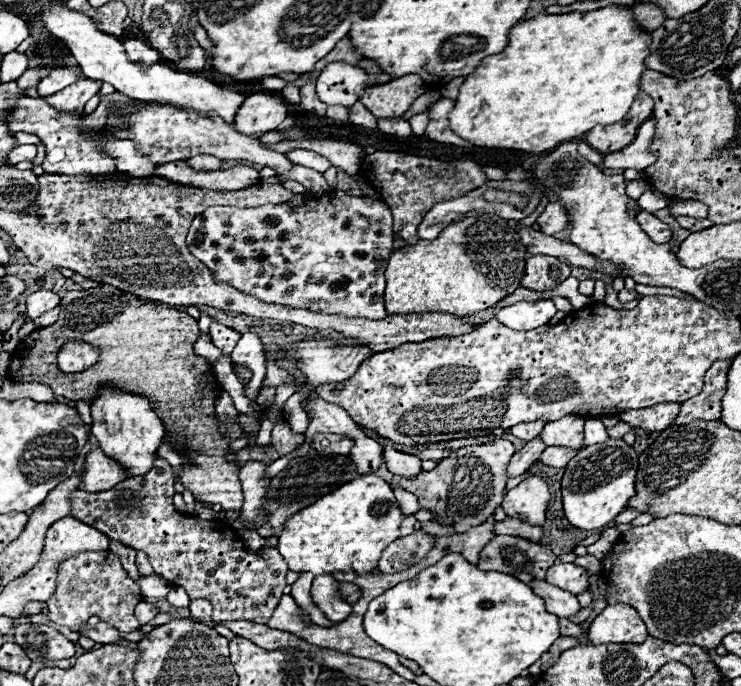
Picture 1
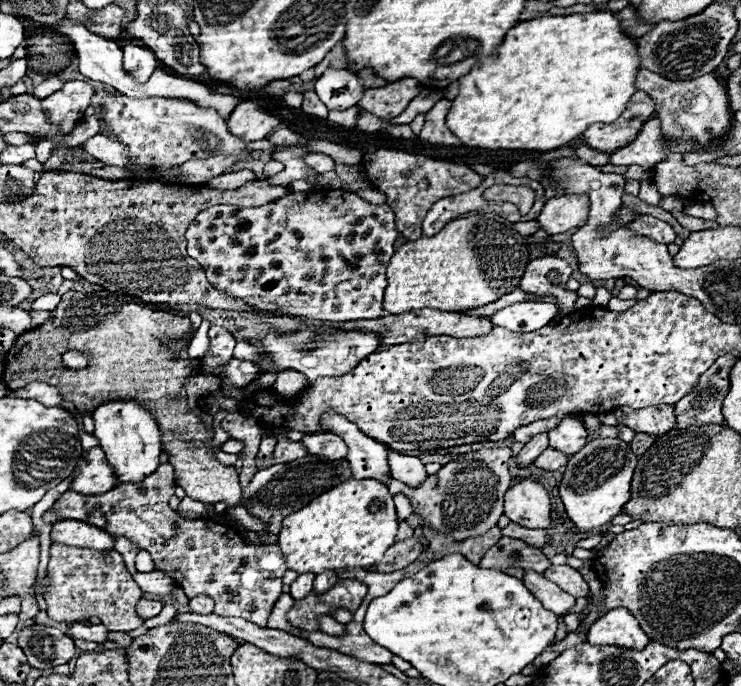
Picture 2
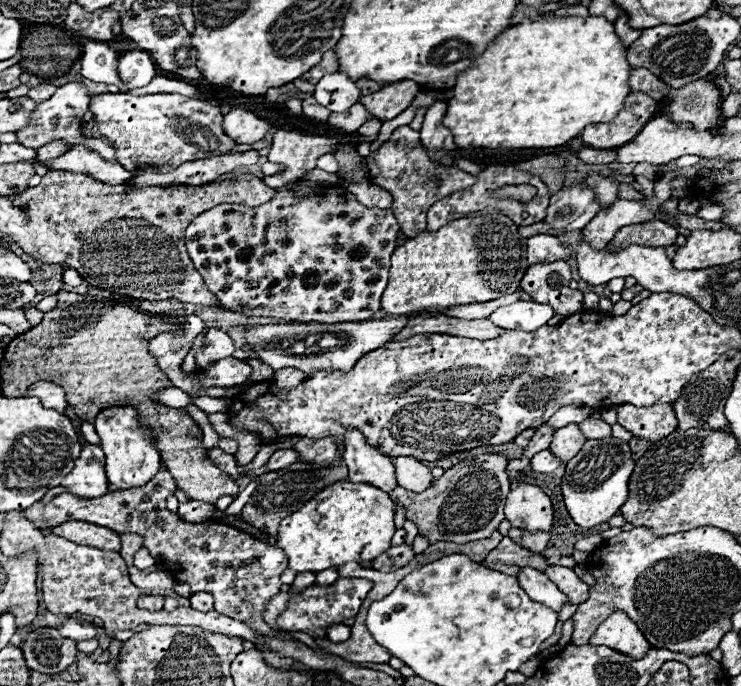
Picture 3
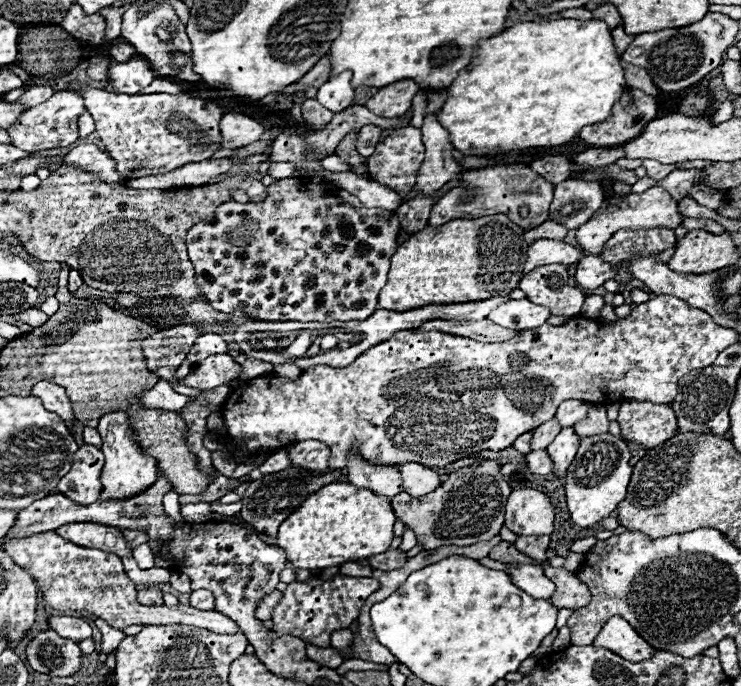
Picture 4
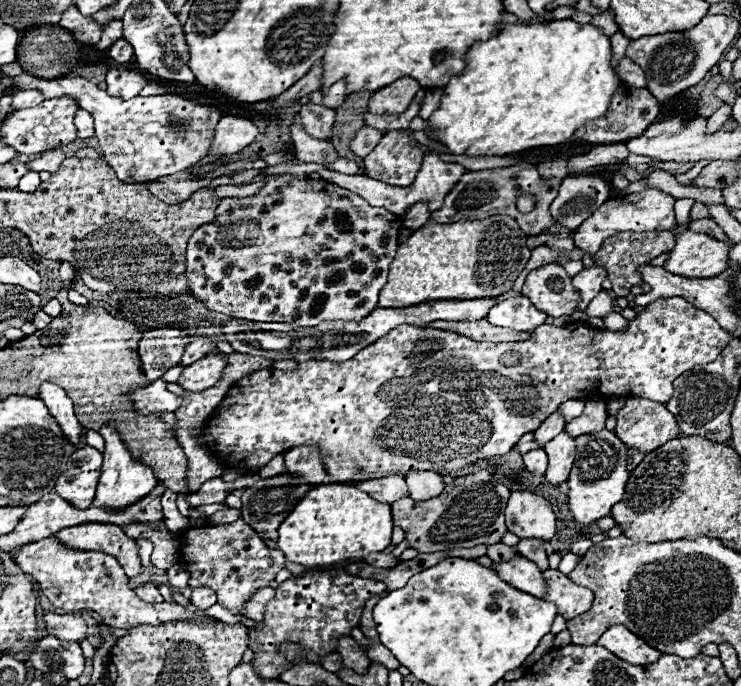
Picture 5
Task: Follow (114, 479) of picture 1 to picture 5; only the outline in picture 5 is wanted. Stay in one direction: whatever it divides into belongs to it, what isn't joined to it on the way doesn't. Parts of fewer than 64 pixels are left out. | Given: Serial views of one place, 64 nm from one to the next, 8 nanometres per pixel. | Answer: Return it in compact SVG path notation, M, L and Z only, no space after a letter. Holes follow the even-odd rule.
M84 446L70 456L70 464L58 476L58 496L76 508L88 508L94 500L100 478L102 454L96 448Z

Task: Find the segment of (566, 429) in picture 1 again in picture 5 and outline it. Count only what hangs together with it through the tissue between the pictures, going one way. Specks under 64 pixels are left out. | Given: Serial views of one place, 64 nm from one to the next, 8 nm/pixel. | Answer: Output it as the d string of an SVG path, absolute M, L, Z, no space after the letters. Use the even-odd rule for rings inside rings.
M562 432L554 440L550 440L550 444L544 444L544 450L548 454L546 480L554 486L562 486L564 482L568 482L568 474L574 462L574 454L576 454L574 438Z

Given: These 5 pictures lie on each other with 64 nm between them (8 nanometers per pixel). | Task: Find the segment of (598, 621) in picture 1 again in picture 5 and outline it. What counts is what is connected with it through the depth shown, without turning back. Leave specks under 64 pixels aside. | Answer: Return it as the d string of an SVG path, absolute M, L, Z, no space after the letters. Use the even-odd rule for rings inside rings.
M626 626L608 628L602 634L602 638L598 640L598 644L608 648L620 660L624 660L628 664L634 664L634 666L650 664L650 662L654 662L654 660L658 660L662 656L658 650L650 648L644 640L640 640L630 630L626 630Z

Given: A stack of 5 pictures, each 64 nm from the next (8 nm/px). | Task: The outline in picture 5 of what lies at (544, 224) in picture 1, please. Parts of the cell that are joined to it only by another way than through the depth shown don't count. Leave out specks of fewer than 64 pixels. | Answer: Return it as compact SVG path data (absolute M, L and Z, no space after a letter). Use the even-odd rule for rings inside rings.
M578 174L562 180L560 192L550 206L556 222L576 230L592 212L610 198L610 182L594 174Z

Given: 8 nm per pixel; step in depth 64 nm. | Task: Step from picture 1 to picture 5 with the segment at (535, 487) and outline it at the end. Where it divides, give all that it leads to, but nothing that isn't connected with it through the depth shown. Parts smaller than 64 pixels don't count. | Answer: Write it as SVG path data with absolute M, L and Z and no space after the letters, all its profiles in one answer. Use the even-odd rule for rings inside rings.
M512 492L506 504L506 526L518 538L550 540L556 532L556 516L550 502L532 492Z

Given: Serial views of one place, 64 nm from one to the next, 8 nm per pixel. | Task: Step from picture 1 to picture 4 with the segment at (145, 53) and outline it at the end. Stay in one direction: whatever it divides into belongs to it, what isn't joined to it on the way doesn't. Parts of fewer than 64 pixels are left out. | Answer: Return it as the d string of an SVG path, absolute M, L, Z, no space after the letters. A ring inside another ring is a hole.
M132 56L128 62L114 62L108 76L108 84L114 88L114 92L130 96L134 96L134 92L140 92L154 80L154 72L140 56Z

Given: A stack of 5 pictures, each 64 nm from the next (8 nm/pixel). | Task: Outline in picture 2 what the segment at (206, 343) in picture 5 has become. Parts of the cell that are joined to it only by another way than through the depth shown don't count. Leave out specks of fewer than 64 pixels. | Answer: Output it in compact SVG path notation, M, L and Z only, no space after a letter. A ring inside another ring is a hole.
M216 324L210 326L208 336L210 336L210 348L208 348L208 352L200 358L200 362L202 362L202 368L204 368L206 372L218 374L220 366L226 364L226 362L232 358L232 350L234 350L234 346L236 346L236 340L234 340L234 336L232 336L226 328L216 326Z

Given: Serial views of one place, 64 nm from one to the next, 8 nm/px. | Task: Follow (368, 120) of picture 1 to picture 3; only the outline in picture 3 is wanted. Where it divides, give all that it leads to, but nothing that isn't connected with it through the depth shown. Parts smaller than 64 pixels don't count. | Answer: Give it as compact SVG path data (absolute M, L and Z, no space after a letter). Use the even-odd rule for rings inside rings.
M370 120L370 122L362 124L362 126L358 128L358 132L360 132L362 136L366 136L368 140L376 140L376 136L378 136L378 132L380 132L380 126L382 126L382 122Z

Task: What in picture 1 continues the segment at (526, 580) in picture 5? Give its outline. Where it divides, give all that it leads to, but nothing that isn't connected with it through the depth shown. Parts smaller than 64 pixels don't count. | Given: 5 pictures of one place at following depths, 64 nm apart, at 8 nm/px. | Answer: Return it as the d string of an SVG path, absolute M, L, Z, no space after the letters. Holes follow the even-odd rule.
M532 578L530 588L546 602L546 610L556 614L558 618L568 618L568 616L580 612L580 604L574 594L554 588L554 584L546 584L546 580Z

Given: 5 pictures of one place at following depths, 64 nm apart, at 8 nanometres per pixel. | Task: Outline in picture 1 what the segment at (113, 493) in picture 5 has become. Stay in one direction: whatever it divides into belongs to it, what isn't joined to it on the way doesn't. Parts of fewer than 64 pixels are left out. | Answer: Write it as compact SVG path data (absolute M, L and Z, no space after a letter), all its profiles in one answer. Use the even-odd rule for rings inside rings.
M104 388L98 392L96 400L90 404L90 410L92 410L92 420L94 420L90 434L98 440L106 456L122 464L122 468L126 470L126 478L146 474L154 466L158 446L162 438L166 436L166 430L160 418L150 408L148 400L144 396Z

